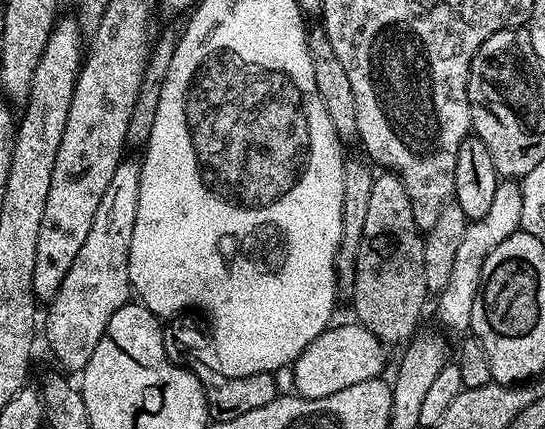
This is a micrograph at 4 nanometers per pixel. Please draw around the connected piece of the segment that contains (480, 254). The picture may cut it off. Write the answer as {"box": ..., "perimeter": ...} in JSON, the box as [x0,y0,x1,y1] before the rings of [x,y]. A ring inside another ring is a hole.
{"box":[438,179,523,333],"perimeter":[[[503,179],[495,186],[493,204],[489,211],[481,215],[481,219],[470,222],[465,236],[461,238],[457,255],[453,258],[453,272],[449,275],[449,283],[445,283],[442,293],[438,294],[439,321],[447,329],[455,333],[467,333],[471,327],[471,316],[475,308],[475,300],[481,287],[481,271],[485,267],[485,259],[497,251],[500,243],[505,243],[509,235],[521,229],[521,199],[523,186],[518,180]]]}

